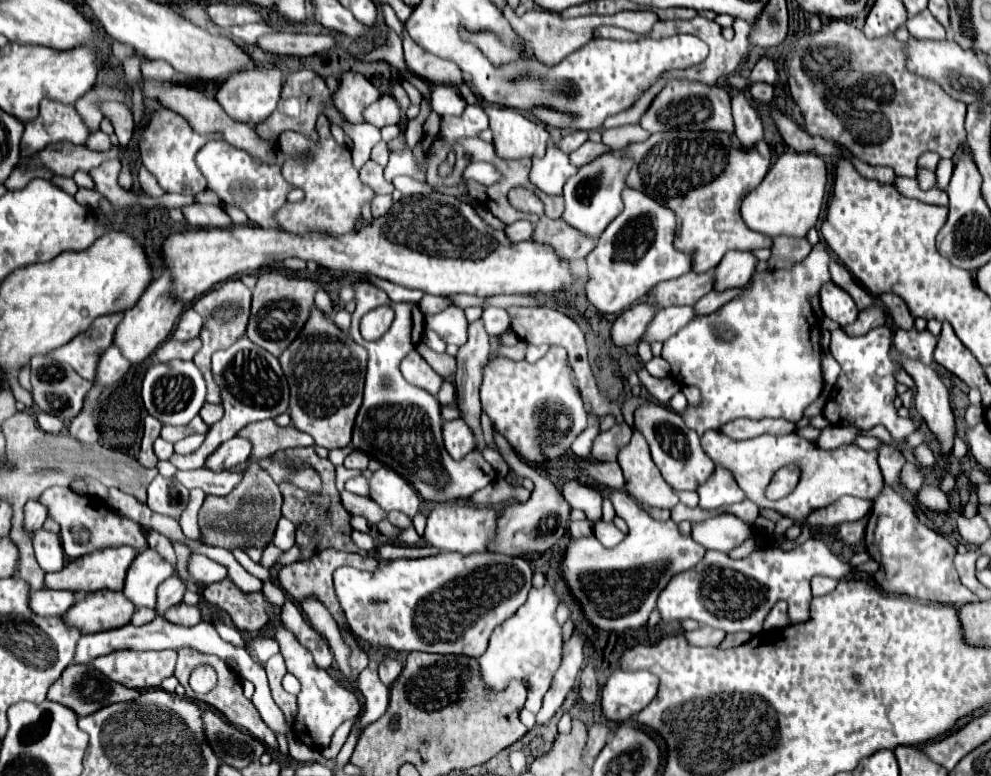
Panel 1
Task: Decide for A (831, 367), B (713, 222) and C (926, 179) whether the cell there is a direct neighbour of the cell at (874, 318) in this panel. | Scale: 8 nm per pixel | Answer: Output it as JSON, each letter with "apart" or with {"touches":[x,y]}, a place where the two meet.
{"A":"apart","B":"apart","C":"apart"}

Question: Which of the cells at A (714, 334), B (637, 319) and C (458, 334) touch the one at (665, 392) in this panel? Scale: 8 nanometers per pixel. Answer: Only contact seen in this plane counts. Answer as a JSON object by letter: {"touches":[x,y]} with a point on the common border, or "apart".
{"A":{"touches":[676,380]},"B":"apart","C":"apart"}

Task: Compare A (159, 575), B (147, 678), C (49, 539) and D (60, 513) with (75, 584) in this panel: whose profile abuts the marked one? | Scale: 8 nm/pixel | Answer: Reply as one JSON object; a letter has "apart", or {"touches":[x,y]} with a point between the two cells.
{"A":{"touches":[125,572]},"B":"apart","C":{"touches":[57,570]},"D":{"touches":[97,550]}}

